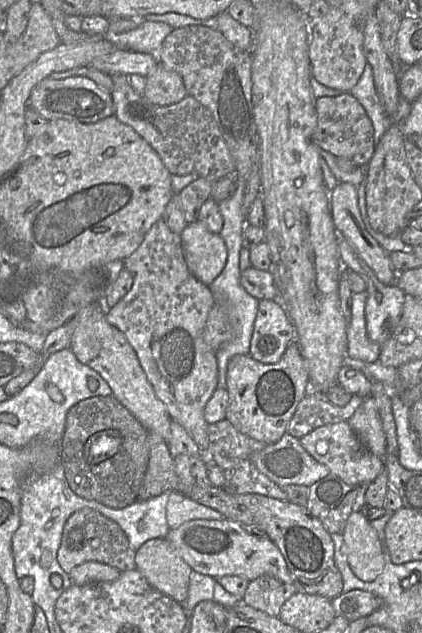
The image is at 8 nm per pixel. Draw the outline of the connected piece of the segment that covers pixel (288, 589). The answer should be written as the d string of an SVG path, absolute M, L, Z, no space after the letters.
M272 576L249 581L243 602L266 614L279 617L282 605L297 591L295 584L283 583Z

